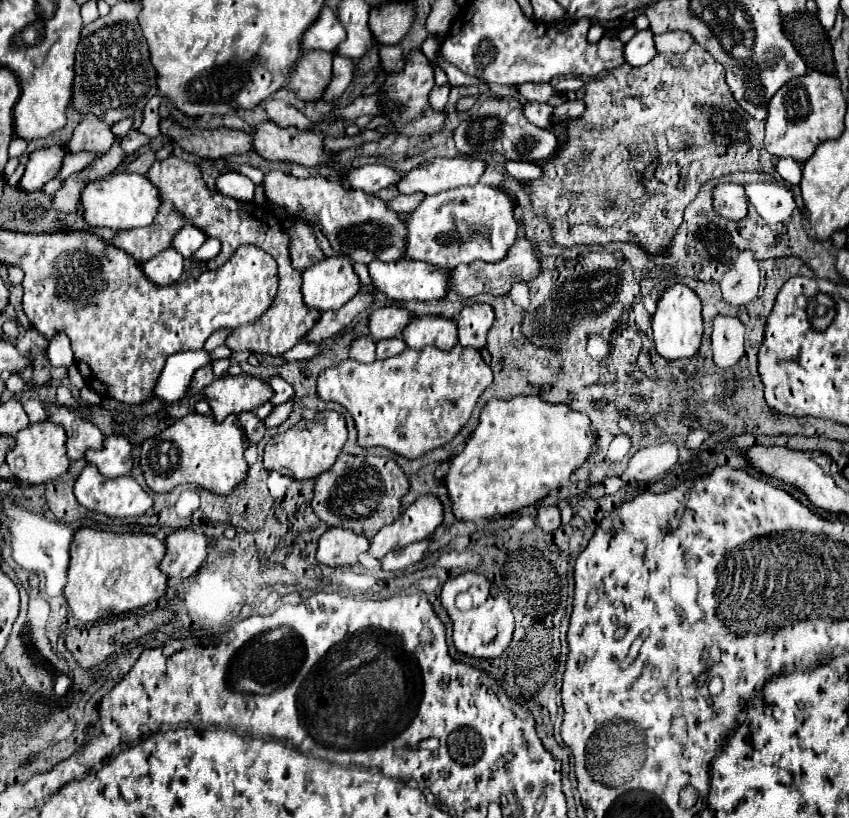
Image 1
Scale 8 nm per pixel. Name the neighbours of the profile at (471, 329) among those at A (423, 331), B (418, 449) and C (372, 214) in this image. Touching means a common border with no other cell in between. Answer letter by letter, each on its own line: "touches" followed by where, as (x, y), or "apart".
A: touches (457, 331)
B: touches (469, 347)
C: apart

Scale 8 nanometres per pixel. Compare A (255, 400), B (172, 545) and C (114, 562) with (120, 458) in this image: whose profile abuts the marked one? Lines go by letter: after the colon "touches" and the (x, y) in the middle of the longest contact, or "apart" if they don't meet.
A: apart
B: apart
C: apart

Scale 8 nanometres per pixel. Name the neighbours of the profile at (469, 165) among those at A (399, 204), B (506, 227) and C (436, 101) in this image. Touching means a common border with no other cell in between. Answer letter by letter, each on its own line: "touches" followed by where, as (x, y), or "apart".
A: touches (415, 192)
B: touches (453, 188)
C: apart

